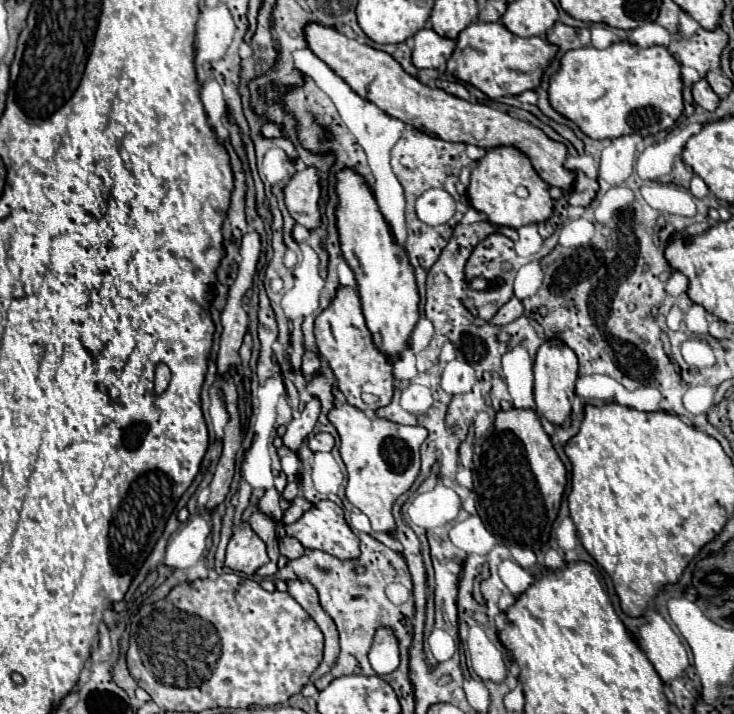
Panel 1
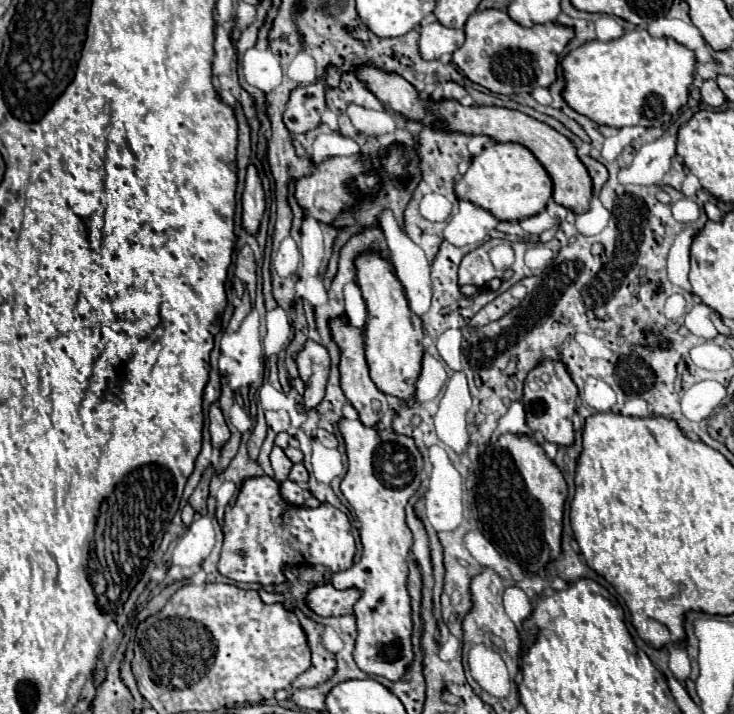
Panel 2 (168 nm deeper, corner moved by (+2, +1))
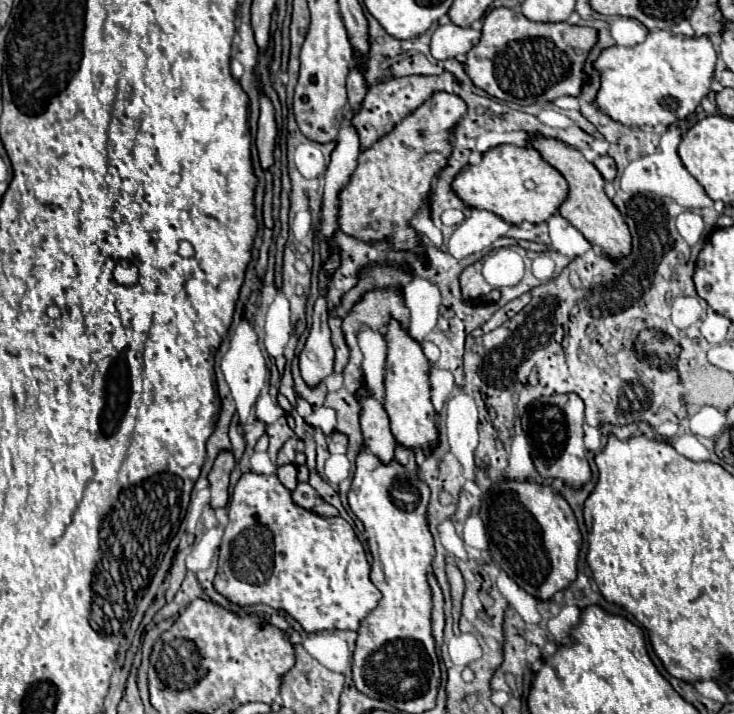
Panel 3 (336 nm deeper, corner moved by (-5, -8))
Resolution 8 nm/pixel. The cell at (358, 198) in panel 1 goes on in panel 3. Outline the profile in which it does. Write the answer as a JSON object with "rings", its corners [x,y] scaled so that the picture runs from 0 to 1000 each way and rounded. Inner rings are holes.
{"rings":[[[538,448],[527,457],[527,527],[525,527],[525,577],[533,591],[533,605],[544,625],[557,630],[576,630],[584,636],[598,622],[598,602],[593,594],[593,571],[584,557],[584,504],[579,501],[574,482],[565,479],[554,462]]]}

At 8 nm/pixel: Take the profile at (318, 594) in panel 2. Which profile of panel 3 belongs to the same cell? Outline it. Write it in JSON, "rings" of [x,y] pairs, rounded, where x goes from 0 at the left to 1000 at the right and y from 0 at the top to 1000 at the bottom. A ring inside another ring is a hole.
{"rings":[[[337,661],[326,669],[320,686],[317,686],[317,695],[315,695],[315,703],[309,709],[309,717],[312,717],[312,734],[307,739],[307,748],[304,748],[304,756],[301,756],[301,768],[298,768],[298,796],[296,796],[296,807],[290,812],[290,821],[298,832],[304,832],[315,846],[320,849],[347,849],[347,846],[364,846],[369,849],[372,854],[386,854],[391,857],[399,868],[405,868],[410,874],[410,880],[416,885],[437,885],[437,882],[486,882],[489,880],[489,871],[516,846],[519,840],[519,832],[516,826],[508,821],[508,815],[503,812],[503,787],[497,782],[497,770],[492,765],[492,759],[486,756],[484,751],[484,742],[478,739],[478,734],[473,728],[467,728],[465,723],[459,725],[440,725],[424,714],[416,714],[410,709],[405,709],[399,700],[396,700],[396,689],[380,675],[377,664],[366,664],[366,667],[358,667],[358,664],[347,664],[347,661]],[[323,706],[337,706],[337,720],[334,725],[328,728],[328,734],[323,731]]]}

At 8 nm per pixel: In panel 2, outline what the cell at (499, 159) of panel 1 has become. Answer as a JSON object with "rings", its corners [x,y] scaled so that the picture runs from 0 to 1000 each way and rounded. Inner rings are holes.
{"rings":[[[673,200],[643,223],[635,245],[621,254],[621,273],[668,296],[678,310],[711,310],[744,293],[752,276],[752,254],[714,203]]]}

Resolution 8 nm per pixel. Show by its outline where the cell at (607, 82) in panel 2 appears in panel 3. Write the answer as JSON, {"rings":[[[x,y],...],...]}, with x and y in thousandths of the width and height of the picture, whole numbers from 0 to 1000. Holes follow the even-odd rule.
{"rings":[[[884,42],[881,56],[868,64],[832,64],[819,73],[813,92],[819,98],[819,123],[813,129],[813,148],[832,162],[838,171],[851,176],[895,176],[895,174],[920,174],[922,168],[947,157],[955,140],[966,132],[971,101],[977,90],[977,73],[966,50],[936,53],[931,48],[917,48],[916,42]]]}

